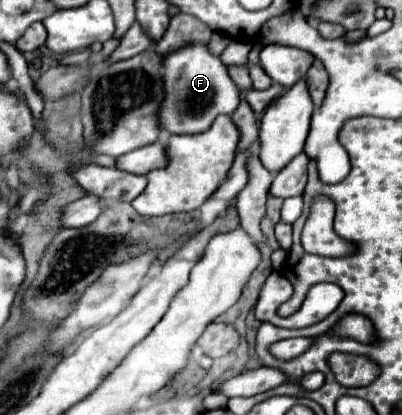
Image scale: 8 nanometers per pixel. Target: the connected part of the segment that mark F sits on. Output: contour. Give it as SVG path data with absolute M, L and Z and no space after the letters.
M205 43L183 45L163 57L165 99L159 107L159 123L171 135L203 133L217 115L231 115L239 105L239 89L233 85L227 67L211 55Z

